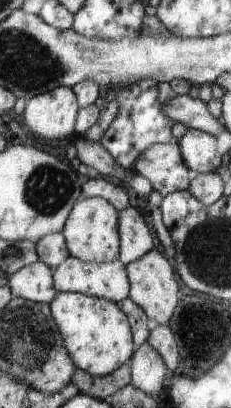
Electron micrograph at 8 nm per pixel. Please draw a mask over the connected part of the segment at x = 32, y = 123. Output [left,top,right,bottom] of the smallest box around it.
[21,87,80,142]

